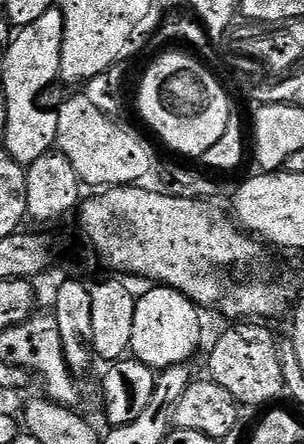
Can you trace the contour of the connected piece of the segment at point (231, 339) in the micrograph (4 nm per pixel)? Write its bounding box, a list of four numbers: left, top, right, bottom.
[208,321,284,407]

